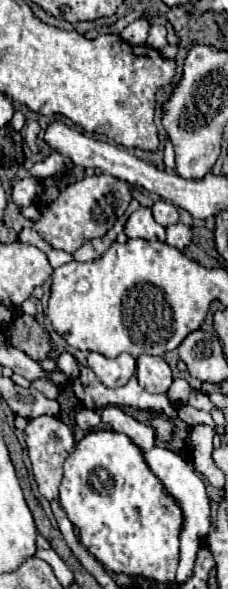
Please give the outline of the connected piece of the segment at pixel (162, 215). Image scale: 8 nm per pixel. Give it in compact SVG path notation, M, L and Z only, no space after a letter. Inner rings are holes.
M157 200L153 206L153 218L157 220L157 224L161 226L171 226L171 224L177 224L179 222L179 212L177 208L171 204L171 202L165 202L165 200Z

